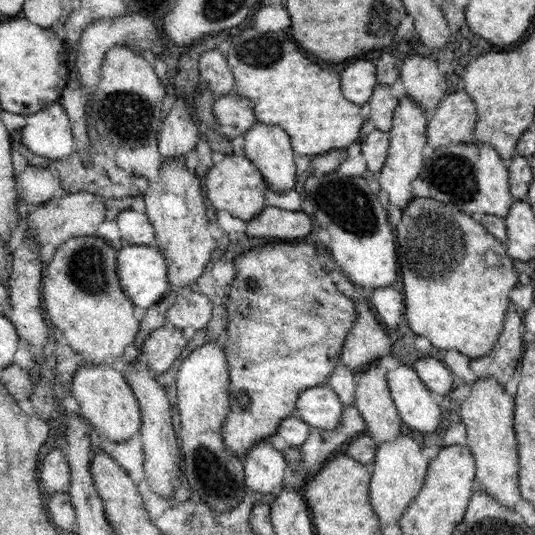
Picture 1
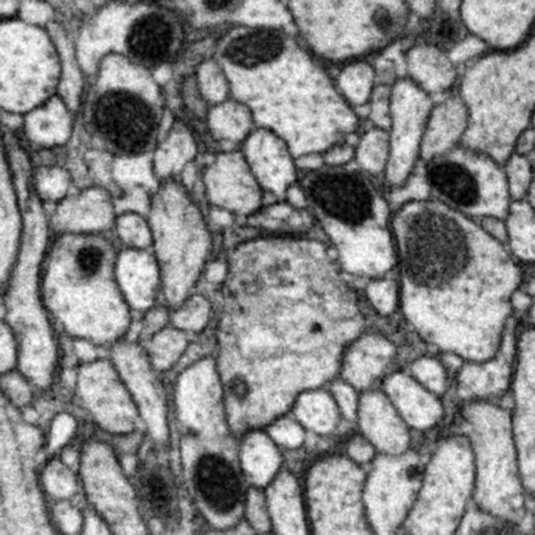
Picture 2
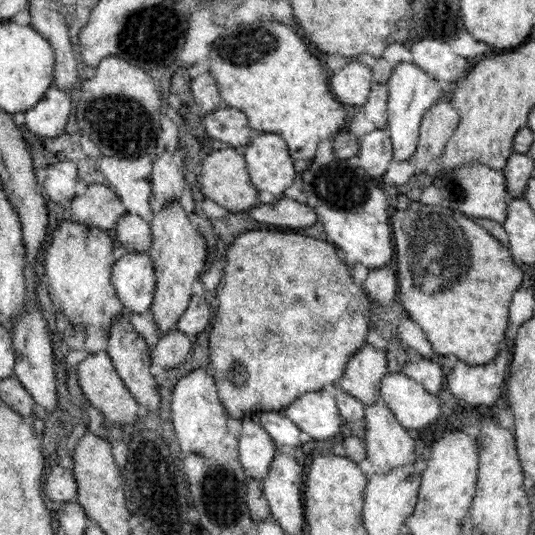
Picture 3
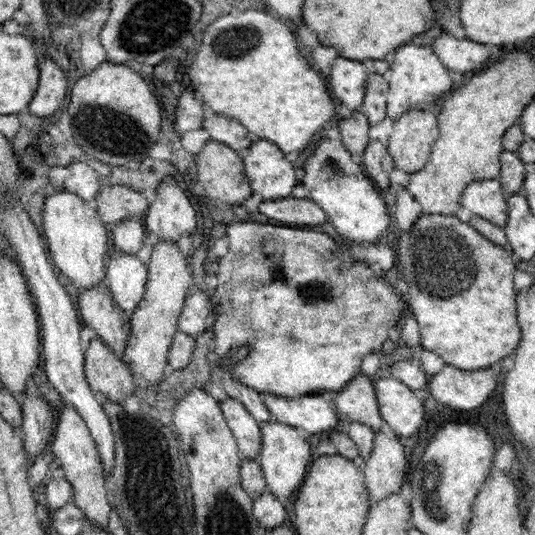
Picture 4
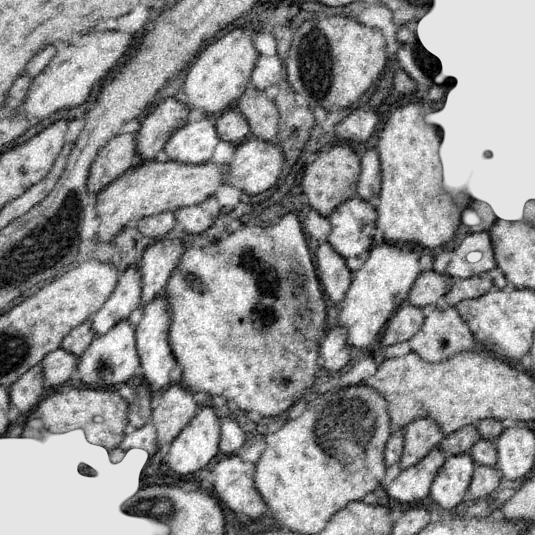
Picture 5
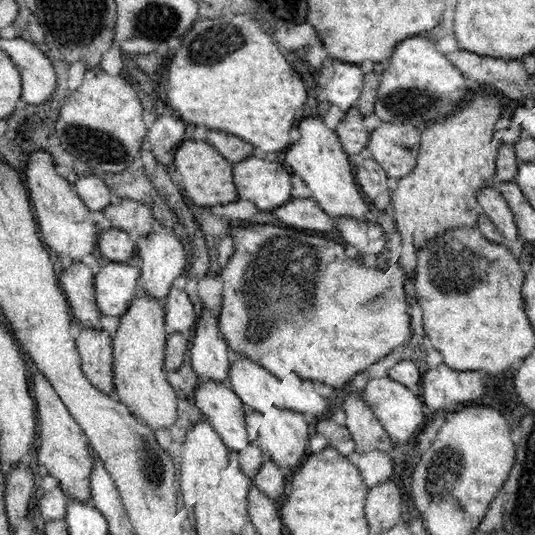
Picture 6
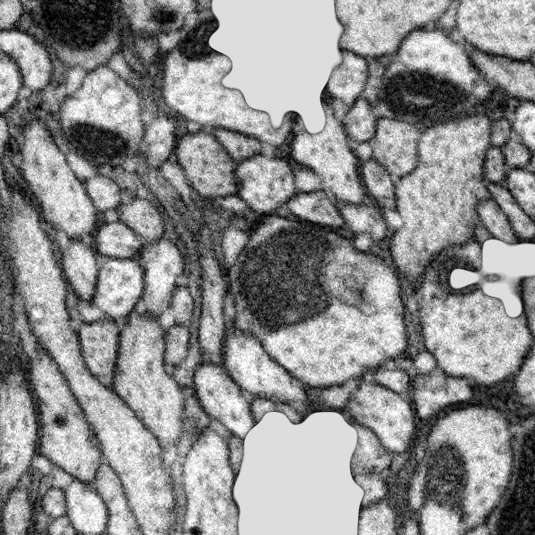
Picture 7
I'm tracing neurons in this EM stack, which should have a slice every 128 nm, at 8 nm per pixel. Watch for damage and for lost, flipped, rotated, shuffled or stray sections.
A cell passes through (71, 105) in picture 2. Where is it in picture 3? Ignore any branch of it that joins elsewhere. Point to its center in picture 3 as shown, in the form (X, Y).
(48, 21)

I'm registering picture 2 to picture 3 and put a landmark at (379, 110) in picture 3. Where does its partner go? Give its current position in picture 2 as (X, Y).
(379, 110)

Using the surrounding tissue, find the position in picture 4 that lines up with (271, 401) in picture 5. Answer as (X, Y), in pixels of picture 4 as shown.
(389, 323)

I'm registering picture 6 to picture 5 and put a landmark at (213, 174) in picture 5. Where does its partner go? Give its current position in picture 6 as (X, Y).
(154, 281)

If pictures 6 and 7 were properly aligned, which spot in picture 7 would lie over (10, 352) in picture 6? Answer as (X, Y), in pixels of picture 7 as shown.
(15, 347)

